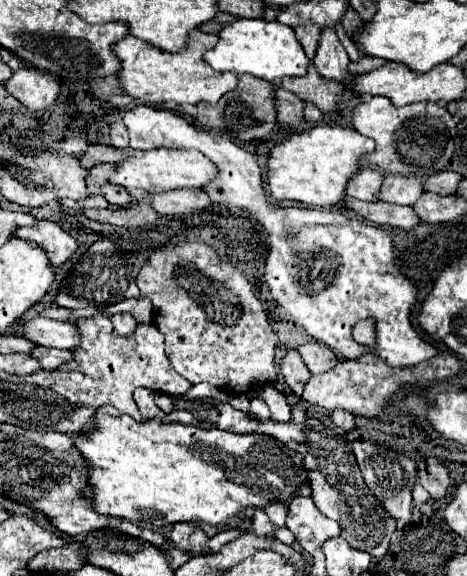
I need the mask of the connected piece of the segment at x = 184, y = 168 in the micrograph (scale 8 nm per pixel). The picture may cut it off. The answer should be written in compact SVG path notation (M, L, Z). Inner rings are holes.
M154 148L132 152L116 164L116 172L108 178L108 182L124 188L142 188L146 192L168 192L174 188L202 188L212 180L212 174L216 174L216 166L212 166L212 162L198 150Z

